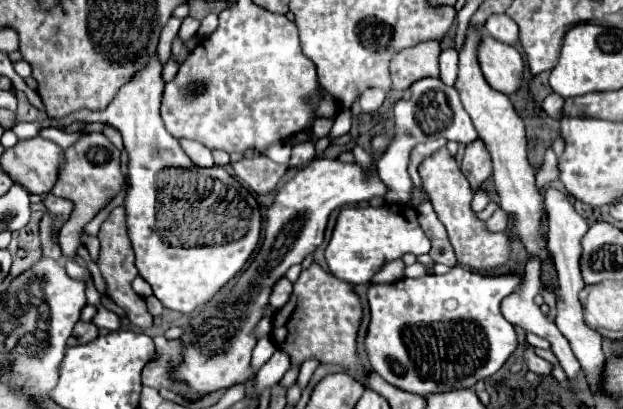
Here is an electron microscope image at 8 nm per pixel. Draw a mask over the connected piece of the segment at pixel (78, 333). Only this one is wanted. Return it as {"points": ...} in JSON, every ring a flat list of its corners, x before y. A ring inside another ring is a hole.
{"points":[[80,320,80,322,74,326,72,336,68,338,68,346,90,342,90,340,96,338,96,336,98,336,98,328,96,328,96,324,94,324,94,322,84,322,84,320]]}

